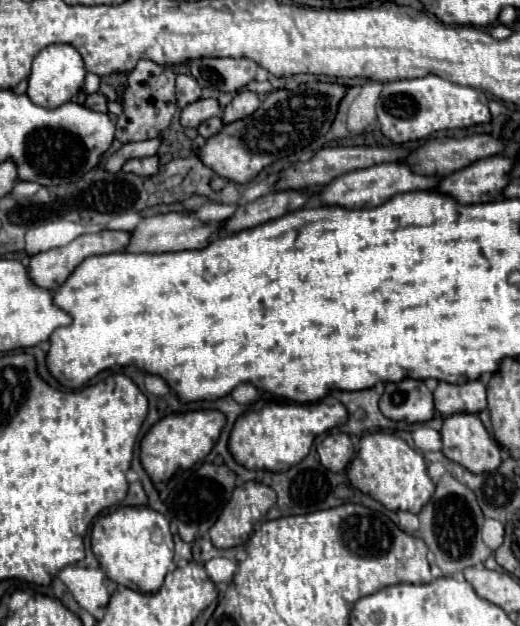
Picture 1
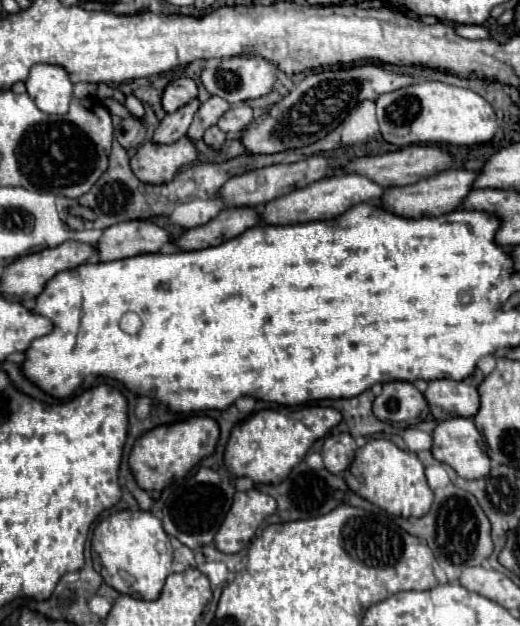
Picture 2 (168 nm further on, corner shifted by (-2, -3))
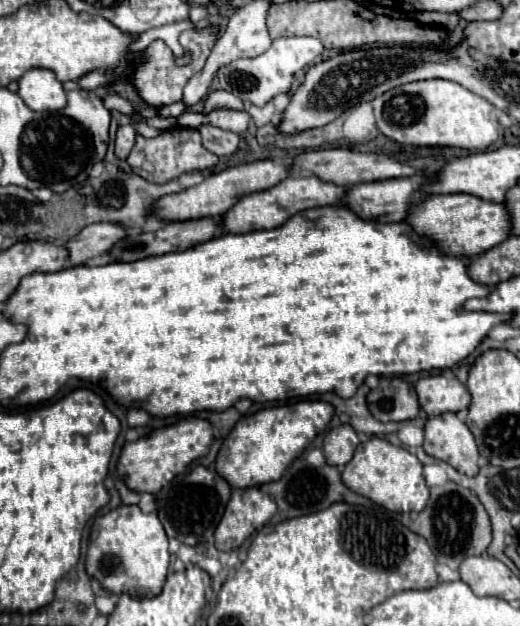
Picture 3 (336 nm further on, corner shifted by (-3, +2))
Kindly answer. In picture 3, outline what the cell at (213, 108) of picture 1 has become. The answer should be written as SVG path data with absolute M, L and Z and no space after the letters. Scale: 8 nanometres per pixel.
M213 90L213 92L209 92L209 96L205 98L201 114L209 114L209 112L219 110L219 108L243 110L243 104L241 104L241 100L239 100L237 96L233 96L233 94L227 92L227 90Z

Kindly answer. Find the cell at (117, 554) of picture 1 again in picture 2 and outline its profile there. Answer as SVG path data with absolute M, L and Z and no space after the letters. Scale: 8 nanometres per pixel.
M124 509L102 519L92 535L92 557L94 569L102 579L118 593L158 599L166 577L172 573L172 545L162 523L148 511Z

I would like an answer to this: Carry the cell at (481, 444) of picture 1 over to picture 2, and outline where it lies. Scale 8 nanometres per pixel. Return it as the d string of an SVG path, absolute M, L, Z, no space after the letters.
M452 417L446 421L440 421L432 433L432 457L436 461L442 461L450 465L460 477L464 479L482 479L490 473L490 457L486 455L484 439L474 427L472 419L466 417Z

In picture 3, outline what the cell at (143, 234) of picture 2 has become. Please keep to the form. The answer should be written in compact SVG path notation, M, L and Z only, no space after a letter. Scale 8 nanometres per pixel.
M99 222L85 226L75 238L67 242L69 260L73 266L85 264L87 260L101 256L111 250L111 246L127 236L125 226L115 226L115 222Z

